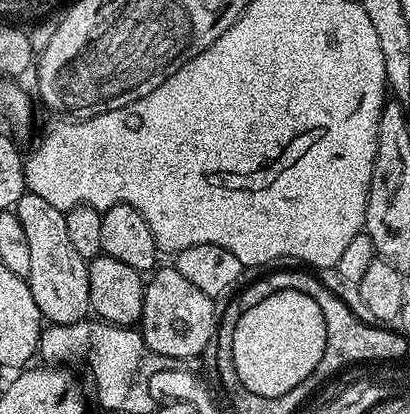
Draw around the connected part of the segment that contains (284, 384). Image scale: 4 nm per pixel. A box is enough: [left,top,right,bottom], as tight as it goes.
[234,288,327,398]

